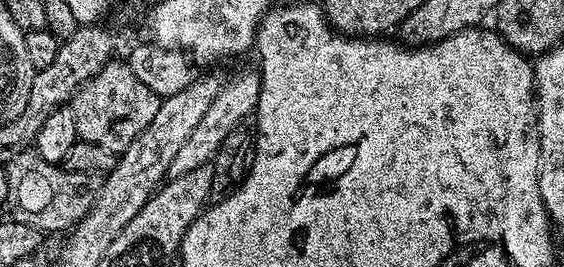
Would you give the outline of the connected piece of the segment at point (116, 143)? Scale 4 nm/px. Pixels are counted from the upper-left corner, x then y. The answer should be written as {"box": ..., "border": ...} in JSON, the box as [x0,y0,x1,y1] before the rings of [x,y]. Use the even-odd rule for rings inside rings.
{"box":[68,58,161,154],"border":[[[114,58],[78,89],[68,106],[72,114],[76,114],[76,130],[80,140],[121,154],[149,126],[152,118],[156,118],[156,110],[160,110],[161,105],[160,97],[148,90],[136,74],[132,74],[129,63],[122,61],[121,64],[118,58]]]}

